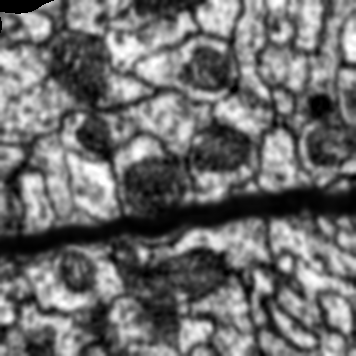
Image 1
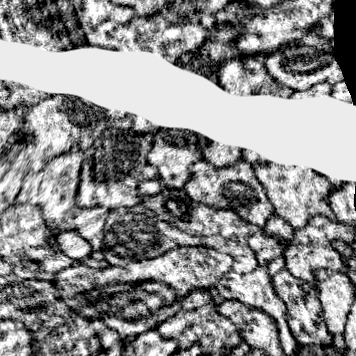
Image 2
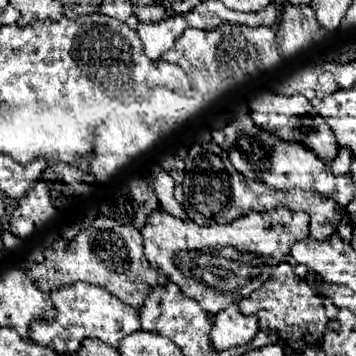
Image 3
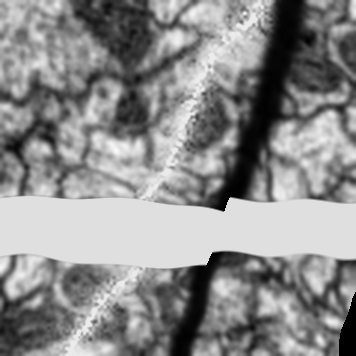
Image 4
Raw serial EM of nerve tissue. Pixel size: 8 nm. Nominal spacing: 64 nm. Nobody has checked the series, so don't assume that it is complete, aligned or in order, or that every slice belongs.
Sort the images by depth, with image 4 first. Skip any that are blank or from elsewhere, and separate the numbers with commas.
4, 1, 3, 2

